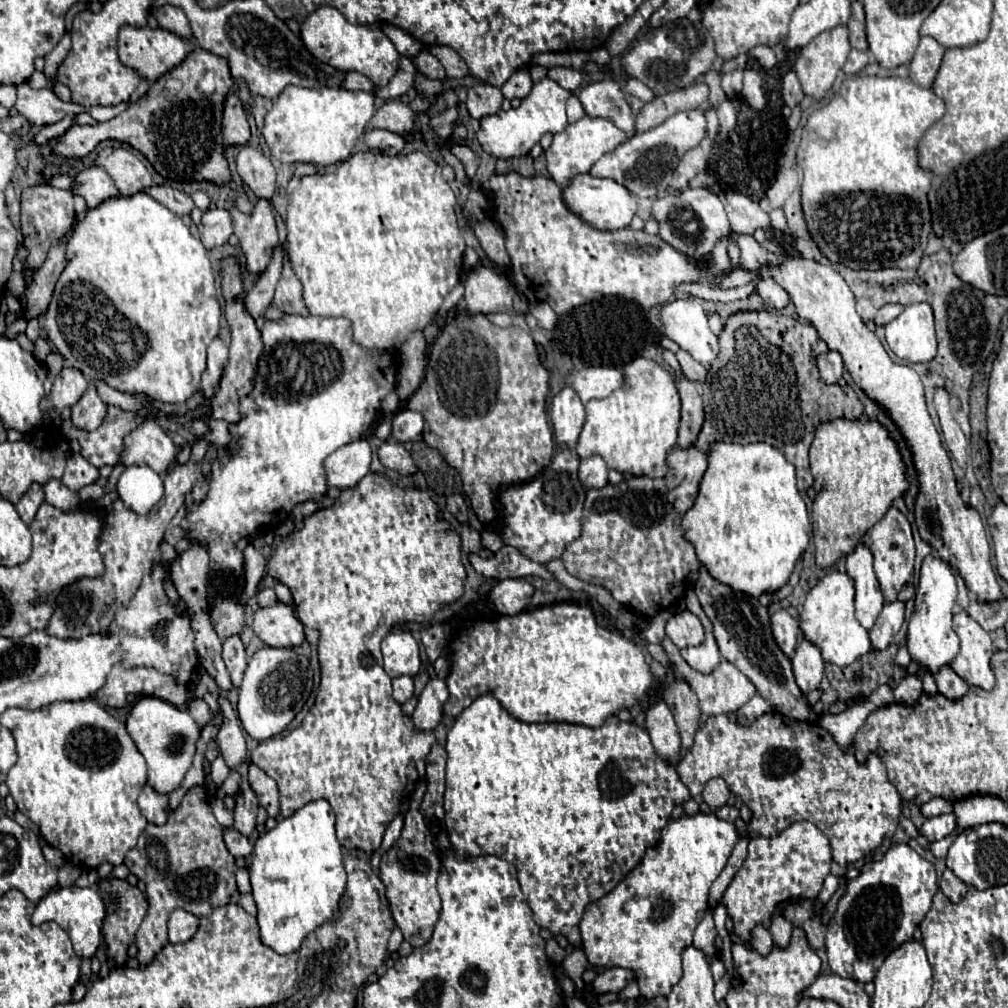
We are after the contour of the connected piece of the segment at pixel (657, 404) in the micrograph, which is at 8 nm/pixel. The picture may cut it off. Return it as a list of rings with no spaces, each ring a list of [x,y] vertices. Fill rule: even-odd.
[[[638,357],[624,367],[624,384],[602,401],[586,405],[586,423],[582,427],[576,453],[578,457],[600,455],[610,469],[622,475],[664,477],[668,473],[666,457],[676,447],[680,427],[680,395],[668,369],[656,361]]]

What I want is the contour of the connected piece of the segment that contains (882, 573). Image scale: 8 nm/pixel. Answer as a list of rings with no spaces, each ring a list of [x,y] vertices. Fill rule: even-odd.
[[[890,507],[890,511],[864,535],[862,543],[872,551],[874,573],[878,577],[884,601],[892,603],[898,591],[912,579],[914,573],[915,543],[908,519],[896,507]]]

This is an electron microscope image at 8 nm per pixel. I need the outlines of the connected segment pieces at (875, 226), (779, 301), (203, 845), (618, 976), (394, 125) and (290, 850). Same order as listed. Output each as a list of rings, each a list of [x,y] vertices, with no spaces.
[[[848,77],[844,79],[840,91],[834,95],[834,99],[824,105],[822,109],[814,111],[808,117],[808,123],[802,131],[802,141],[798,147],[798,163],[804,169],[804,183],[802,183],[802,209],[804,217],[810,229],[812,239],[818,243],[820,251],[834,263],[844,263],[850,269],[884,269],[884,267],[898,267],[898,269],[918,269],[928,237],[932,233],[932,215],[930,215],[930,205],[928,205],[928,191],[932,185],[932,173],[922,169],[918,163],[918,143],[922,135],[942,119],[946,113],[944,101],[932,91],[916,85],[910,79],[902,77]]]
[[[758,279],[756,293],[764,299],[768,307],[774,307],[774,309],[784,309],[790,303],[788,293],[772,279]]]
[[[192,787],[178,809],[170,811],[164,827],[148,823],[136,849],[126,855],[124,865],[146,883],[146,897],[150,903],[148,915],[136,933],[140,967],[146,967],[166,945],[166,921],[172,909],[186,907],[188,913],[204,917],[212,913],[212,909],[226,905],[236,893],[236,863],[232,863],[232,855],[226,849],[222,827],[208,805],[204,787]]]
[[[604,969],[602,973],[596,975],[596,979],[590,983],[590,989],[598,995],[602,993],[618,993],[626,987],[628,981],[634,979],[634,973],[628,969]]]
[[[390,99],[370,119],[368,131],[382,127],[382,129],[394,131],[398,135],[404,135],[404,133],[408,133],[412,129],[412,123],[414,123],[414,113],[410,111],[410,107],[400,103],[400,101]]]
[[[328,801],[306,803],[272,831],[258,837],[250,865],[250,883],[258,907],[260,939],[278,955],[298,951],[312,931],[332,919],[346,891],[346,871]]]

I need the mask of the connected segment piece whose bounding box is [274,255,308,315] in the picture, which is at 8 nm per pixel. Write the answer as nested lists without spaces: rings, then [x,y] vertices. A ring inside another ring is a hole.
[[[284,255],[284,267],[282,267],[282,277],[276,287],[276,297],[274,305],[284,311],[284,313],[294,313],[294,315],[308,315],[308,309],[302,301],[302,283],[296,277],[296,273],[290,267],[288,257]]]

